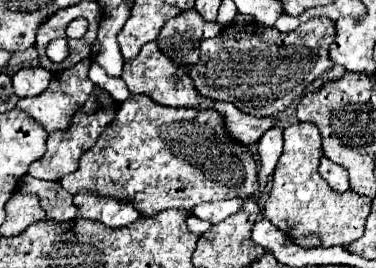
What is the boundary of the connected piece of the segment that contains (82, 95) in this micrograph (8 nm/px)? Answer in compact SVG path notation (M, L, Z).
M85 58L85 60L81 60L77 66L53 74L53 80L51 80L51 84L49 84L49 88L47 88L45 92L41 92L41 94L35 96L35 98L21 98L21 100L17 102L17 106L19 106L23 112L27 112L33 120L37 120L39 124L43 124L47 132L67 130L67 128L71 126L71 120L73 120L75 112L87 102L87 98L89 98L91 92L93 92L93 86L95 86L95 84L93 84L93 82L89 80L89 76L87 76L89 64L91 64L91 58Z

